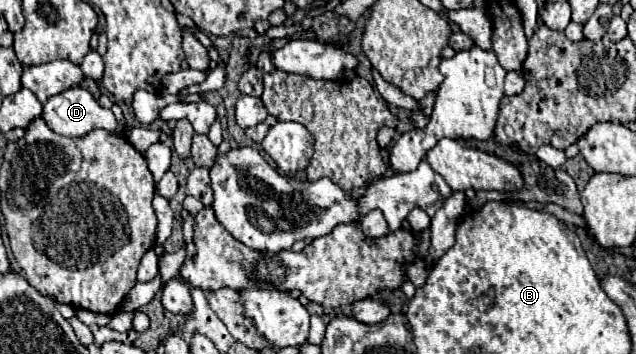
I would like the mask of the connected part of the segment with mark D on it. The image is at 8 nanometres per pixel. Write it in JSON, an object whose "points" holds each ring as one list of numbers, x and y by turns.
{"points":[[70,88,44,104,42,118,54,132,80,138,92,130,106,130,112,136,122,136,120,124,112,110,106,110,84,88]]}

